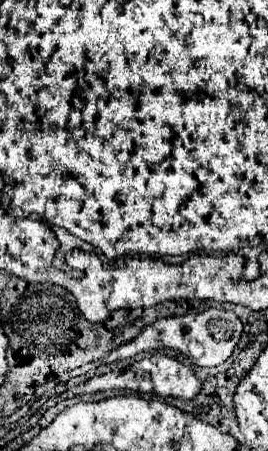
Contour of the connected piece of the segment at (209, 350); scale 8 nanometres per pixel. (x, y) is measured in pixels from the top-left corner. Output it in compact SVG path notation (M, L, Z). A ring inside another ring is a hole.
M207 309L203 313L191 313L183 317L163 317L145 327L133 341L117 347L105 363L117 361L117 359L127 359L133 357L141 351L153 351L153 349L173 349L197 365L197 367L217 367L223 361L229 359L229 355L235 351L239 337L243 333L243 323L233 311L221 311L221 309Z

